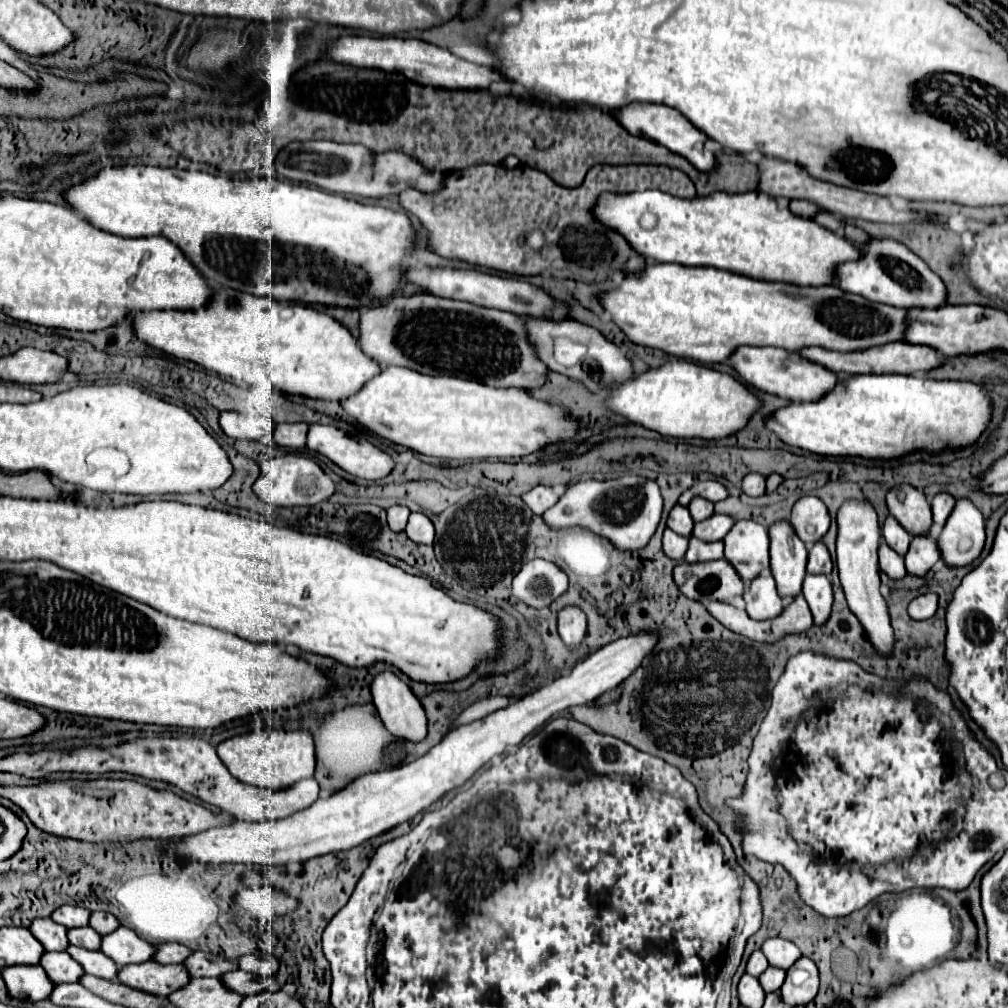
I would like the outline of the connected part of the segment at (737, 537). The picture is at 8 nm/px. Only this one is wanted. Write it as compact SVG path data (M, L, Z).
M736 521L724 537L726 559L744 583L768 571L768 531L756 521Z

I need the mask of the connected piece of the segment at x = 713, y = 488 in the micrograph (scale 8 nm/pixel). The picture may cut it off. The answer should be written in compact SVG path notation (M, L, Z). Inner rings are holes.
M698 481L698 483L694 483L690 489L686 489L686 491L680 495L678 503L684 505L684 507L688 507L694 497L704 497L704 499L716 503L716 501L726 499L726 497L728 497L728 491L726 491L726 487L724 487L722 483L718 483L718 481Z

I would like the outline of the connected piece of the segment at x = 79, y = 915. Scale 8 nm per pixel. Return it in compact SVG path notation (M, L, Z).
M62 907L62 909L56 909L52 913L52 919L68 929L72 927L86 927L88 925L88 919L90 919L90 911L84 909L84 907Z

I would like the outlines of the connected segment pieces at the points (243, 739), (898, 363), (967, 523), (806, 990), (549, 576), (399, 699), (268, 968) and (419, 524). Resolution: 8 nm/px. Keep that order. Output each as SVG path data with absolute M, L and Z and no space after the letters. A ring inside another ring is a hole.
M252 731L248 735L232 737L216 747L218 757L226 769L240 783L254 785L268 791L282 791L290 785L314 775L314 741L308 733L284 733L284 731Z
M890 343L880 345L866 351L854 351L854 353L838 353L828 351L822 347L806 347L800 351L802 357L808 357L814 363L824 365L826 369L832 369L834 373L846 373L846 375L884 375L884 373L900 373L900 375L916 375L916 373L928 373L934 367L940 367L944 363L944 357L926 347L926 345L912 345L912 343Z
M960 499L938 535L940 557L948 567L970 565L982 553L984 539L982 513L968 499Z
M800 957L788 971L786 971L786 981L780 989L780 997L786 1005L796 1007L796 1005L808 1005L816 993L818 993L818 967L814 965L812 959Z
M546 559L528 561L512 581L514 597L518 597L520 601L524 601L534 609L548 607L566 589L568 589L566 573L558 565ZM542 591L552 591L552 593L542 593Z
M392 671L378 673L372 681L372 697L384 727L406 741L420 743L426 739L426 715L410 687Z
M268 955L268 959L260 959L260 957L258 957L256 963L244 961L240 967L246 969L246 971L252 971L252 973L256 973L256 975L270 977L270 975L274 975L274 973L278 971L278 959L276 959L274 955Z
M410 513L410 519L404 531L414 543L432 545L434 541L434 525L424 513Z

